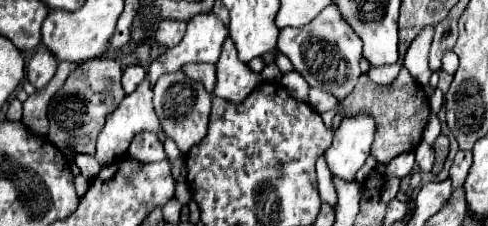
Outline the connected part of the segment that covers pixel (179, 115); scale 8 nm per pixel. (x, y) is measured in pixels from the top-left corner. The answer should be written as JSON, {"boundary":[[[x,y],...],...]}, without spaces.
{"boundary":[[[180,71],[162,75],[154,85],[154,111],[160,119],[160,125],[164,127],[166,135],[178,145],[182,153],[190,151],[194,143],[200,143],[206,135],[208,127],[208,115],[210,115],[210,93],[202,87],[202,83],[194,83],[192,79],[186,79]]]}

